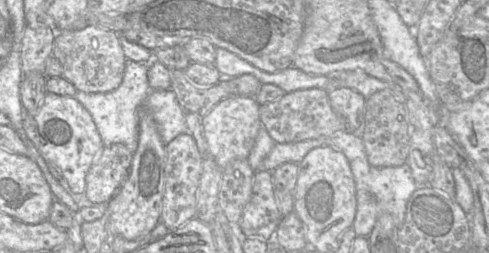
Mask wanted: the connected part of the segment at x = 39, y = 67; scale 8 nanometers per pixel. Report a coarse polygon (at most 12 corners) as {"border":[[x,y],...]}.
{"border":[[25,27],[23,75],[45,74],[57,32]]}

